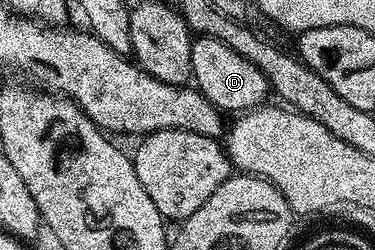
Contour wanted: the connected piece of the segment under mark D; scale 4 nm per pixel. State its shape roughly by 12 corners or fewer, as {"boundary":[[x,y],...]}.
{"boundary":[[192,40],[196,88],[225,113],[262,106],[271,91],[224,42]]}

